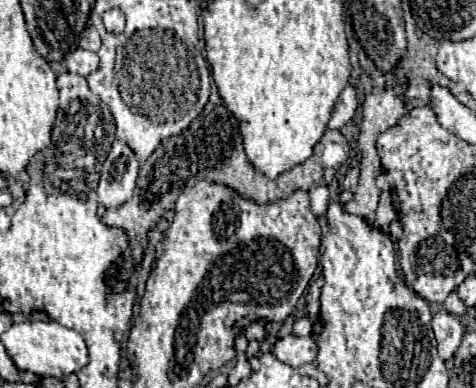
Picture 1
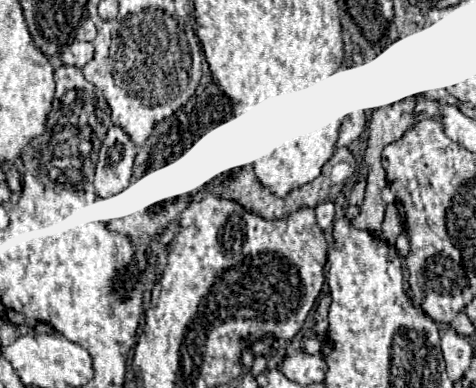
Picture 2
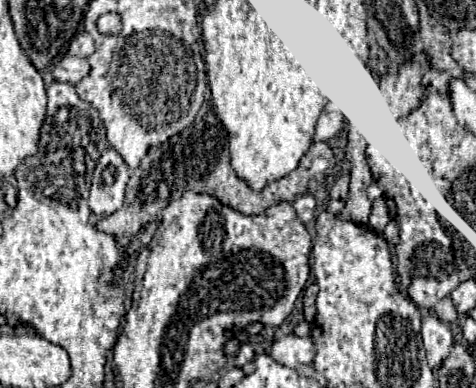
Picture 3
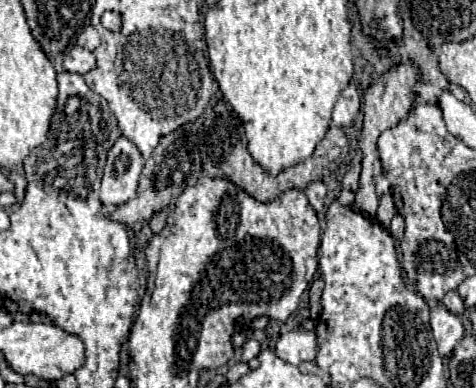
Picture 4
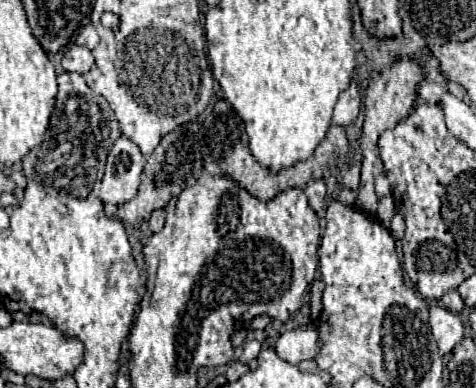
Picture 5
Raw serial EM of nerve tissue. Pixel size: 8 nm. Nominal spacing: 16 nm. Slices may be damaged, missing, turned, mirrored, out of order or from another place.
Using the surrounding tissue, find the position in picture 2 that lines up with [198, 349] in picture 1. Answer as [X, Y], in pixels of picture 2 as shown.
[204, 364]

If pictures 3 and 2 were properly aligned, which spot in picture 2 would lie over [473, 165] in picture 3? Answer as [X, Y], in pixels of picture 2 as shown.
[469, 179]

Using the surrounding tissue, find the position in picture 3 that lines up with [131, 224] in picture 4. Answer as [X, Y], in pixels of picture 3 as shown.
[120, 234]

